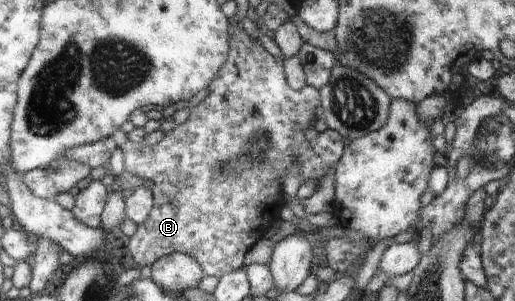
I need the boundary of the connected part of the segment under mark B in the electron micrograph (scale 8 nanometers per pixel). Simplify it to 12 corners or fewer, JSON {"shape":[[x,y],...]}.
{"shape":[[232,16],[208,96],[152,146],[154,184],[123,245],[140,269],[188,254],[242,268],[282,184],[346,152],[314,130],[321,94]]}

